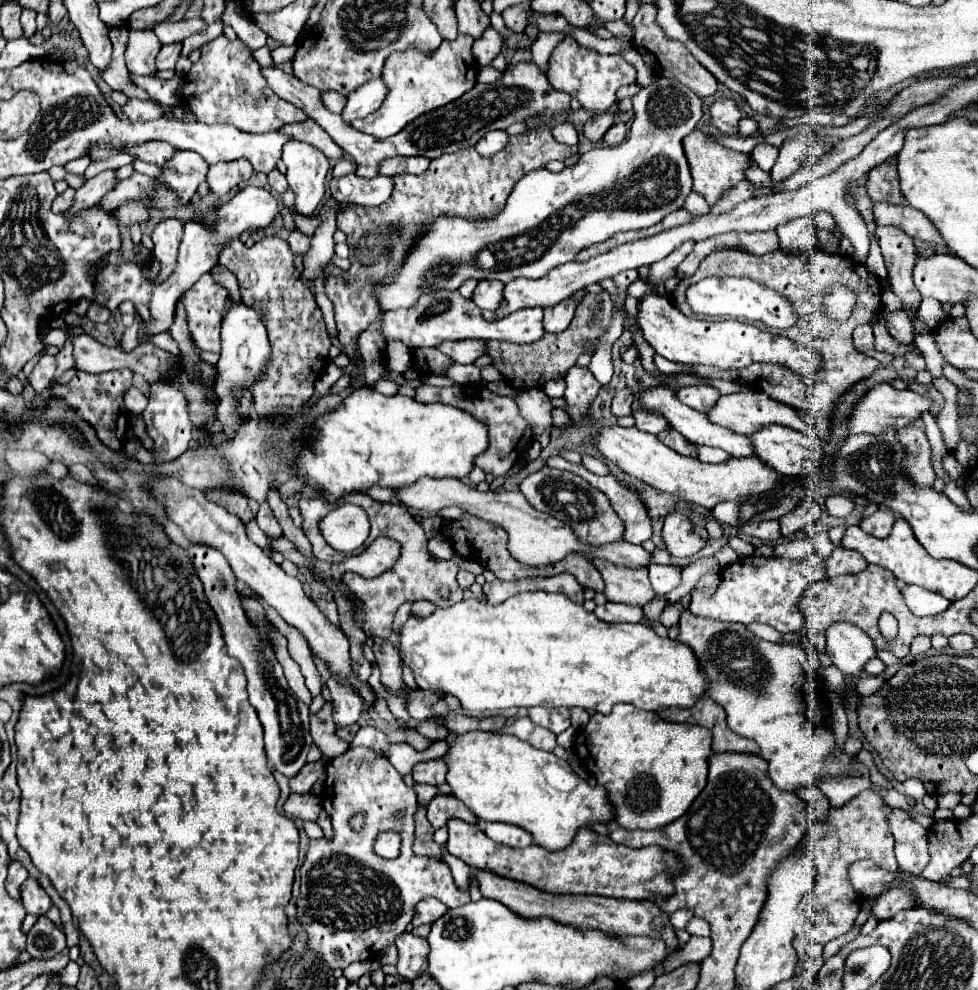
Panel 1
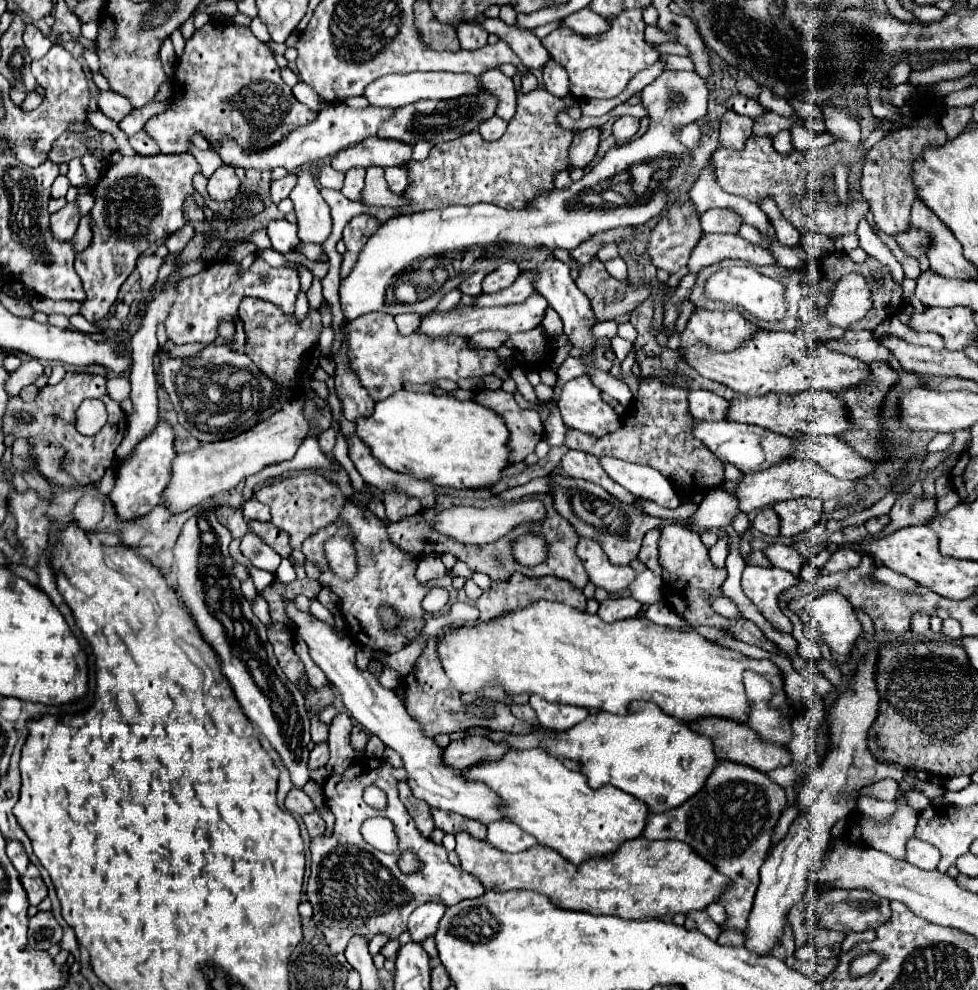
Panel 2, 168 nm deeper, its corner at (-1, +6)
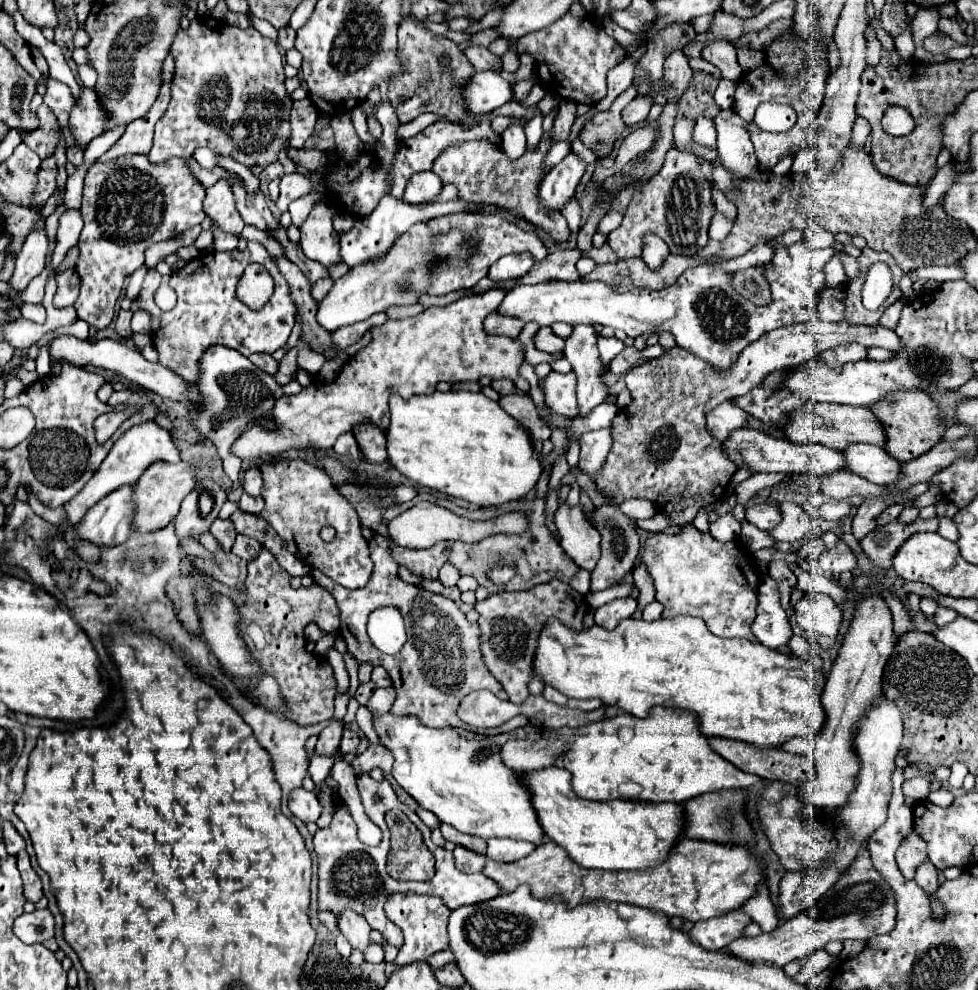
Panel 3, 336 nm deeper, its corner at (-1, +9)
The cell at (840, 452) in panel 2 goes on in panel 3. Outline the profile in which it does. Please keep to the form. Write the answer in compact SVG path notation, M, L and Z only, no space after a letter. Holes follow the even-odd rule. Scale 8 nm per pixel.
M854 444L846 452L848 470L874 482L874 484L892 484L902 476L902 462L894 460L882 446L872 444Z

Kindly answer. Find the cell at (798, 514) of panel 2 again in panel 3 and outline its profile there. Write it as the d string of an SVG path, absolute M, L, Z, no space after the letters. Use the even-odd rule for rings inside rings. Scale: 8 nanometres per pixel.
M784 502L784 504L780 506L780 512L782 512L782 522L768 532L774 540L798 542L798 540L802 540L802 538L810 532L812 522L810 522L810 518L806 516L804 508L800 508L798 504L794 504L794 502Z

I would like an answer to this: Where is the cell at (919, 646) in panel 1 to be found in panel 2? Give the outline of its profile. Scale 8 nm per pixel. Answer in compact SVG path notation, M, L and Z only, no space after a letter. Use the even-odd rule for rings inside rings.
M916 615L912 619L912 633L914 635L924 635L930 629L930 617L928 615Z

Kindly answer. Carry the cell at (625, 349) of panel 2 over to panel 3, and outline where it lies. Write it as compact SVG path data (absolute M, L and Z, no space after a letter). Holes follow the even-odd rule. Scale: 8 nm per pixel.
M598 336L598 350L600 350L600 360L602 360L602 374L606 374L610 370L610 360L624 350L624 344L616 340L614 336L612 338Z

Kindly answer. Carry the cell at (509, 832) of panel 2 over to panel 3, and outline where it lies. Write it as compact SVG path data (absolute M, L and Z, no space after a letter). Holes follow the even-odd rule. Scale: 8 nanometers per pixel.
M492 838L488 842L486 856L490 856L490 860L498 860L498 862L516 862L518 858L528 856L532 850L534 850L534 844L528 844L528 842Z

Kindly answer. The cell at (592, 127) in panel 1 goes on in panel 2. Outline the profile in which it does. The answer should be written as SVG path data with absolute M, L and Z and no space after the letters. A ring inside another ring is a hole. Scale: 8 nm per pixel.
M600 127L576 131L570 147L570 167L586 167L594 159L598 143L600 143Z

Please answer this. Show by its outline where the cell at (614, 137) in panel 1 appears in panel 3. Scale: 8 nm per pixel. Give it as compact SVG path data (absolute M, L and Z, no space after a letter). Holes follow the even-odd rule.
M636 96L624 110L622 110L622 120L626 126L636 126L640 122L646 120L650 106L652 106L654 98L652 96Z

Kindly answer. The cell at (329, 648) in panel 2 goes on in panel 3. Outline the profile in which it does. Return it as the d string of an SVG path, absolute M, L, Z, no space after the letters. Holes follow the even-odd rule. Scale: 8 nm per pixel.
M390 712L374 718L374 728L380 736L380 742L394 754L392 776L396 778L396 782L418 802L418 806L434 812L442 824L450 824L458 832L478 836L482 840L512 838L532 842L534 846L540 846L544 842L546 836L532 806L530 790L526 790L522 774L502 762L500 744L494 744L490 740L466 740L460 738L454 728L426 728L414 716L398 718Z

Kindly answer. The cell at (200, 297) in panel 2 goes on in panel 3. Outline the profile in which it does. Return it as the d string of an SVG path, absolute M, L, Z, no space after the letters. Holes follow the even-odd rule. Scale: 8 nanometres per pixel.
M250 242L244 252L230 250L200 254L198 258L186 262L182 268L172 272L170 286L178 294L178 304L170 312L162 312L154 302L154 292L158 286L160 272L150 270L142 282L142 290L136 302L140 310L150 314L150 334L158 352L158 362L178 376L186 378L186 382L198 380L200 360L210 346L222 344L238 350L242 356L250 356L254 352L274 354L278 348L284 348L294 328L294 304L290 302L286 280L282 280L282 274L278 274L278 268L270 260L270 254L258 242ZM250 262L262 264L266 272L274 278L274 294L260 312L250 310L236 298L236 284Z

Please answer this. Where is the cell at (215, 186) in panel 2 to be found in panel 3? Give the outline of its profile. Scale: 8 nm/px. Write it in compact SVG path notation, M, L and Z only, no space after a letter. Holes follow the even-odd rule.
M216 182L206 190L204 198L204 214L222 230L234 236L240 236L244 228L244 220L236 210L236 202L232 190L226 182Z

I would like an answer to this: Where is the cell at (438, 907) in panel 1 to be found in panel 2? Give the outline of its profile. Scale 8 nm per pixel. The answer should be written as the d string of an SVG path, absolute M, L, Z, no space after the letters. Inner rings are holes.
M424 903L420 905L408 919L408 931L412 935L412 941L420 943L424 937L434 935L434 929L438 929L438 921L444 915L446 907L442 903Z

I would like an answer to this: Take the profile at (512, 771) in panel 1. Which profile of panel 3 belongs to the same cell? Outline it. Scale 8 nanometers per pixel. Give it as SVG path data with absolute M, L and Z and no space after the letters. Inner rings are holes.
M556 766L528 772L524 774L524 782L532 792L532 804L546 836L584 868L646 870L660 866L666 862L670 848L682 838L686 822L682 804L582 800L570 790L570 772Z

